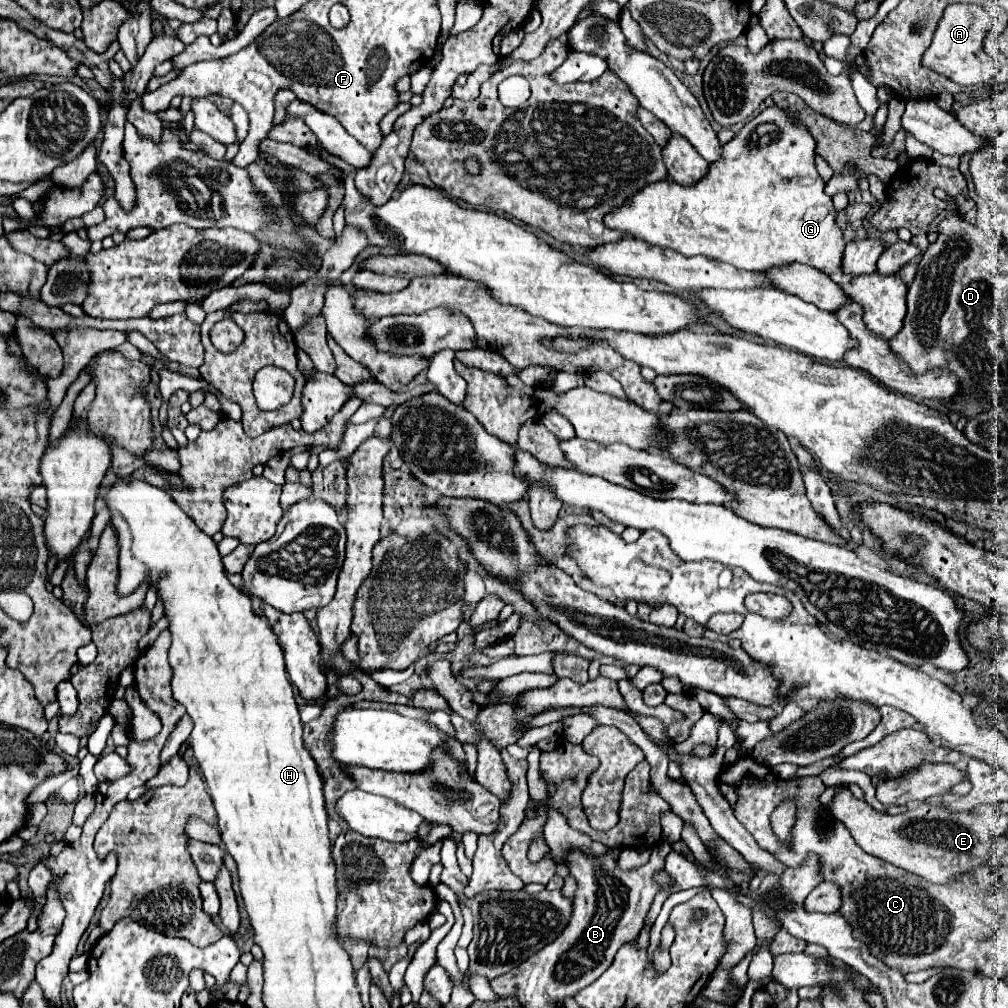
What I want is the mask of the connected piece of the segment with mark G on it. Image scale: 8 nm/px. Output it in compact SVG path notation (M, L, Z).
M775 106L765 108L757 118L749 120L739 134L723 144L721 158L709 164L709 172L693 186L677 184L675 180L659 180L643 186L631 198L627 198L619 208L605 216L605 224L619 232L625 232L647 244L657 244L661 248L671 248L683 256L703 254L719 262L727 262L741 270L757 270L771 266L783 266L787 262L803 262L825 270L851 298L863 306L865 326L889 342L903 324L905 316L905 296L907 286L899 276L871 276L851 278L841 272L841 252L845 248L841 230L835 224L835 212L831 198L823 192L825 182L815 170L815 140L809 136L807 128L793 126L787 114Z

